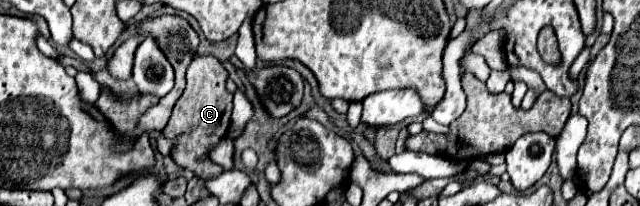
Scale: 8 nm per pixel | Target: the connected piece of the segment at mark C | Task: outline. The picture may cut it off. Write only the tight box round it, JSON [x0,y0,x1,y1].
[162,55,232,179]

